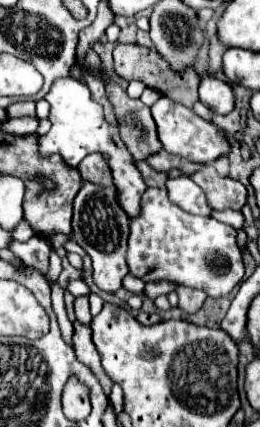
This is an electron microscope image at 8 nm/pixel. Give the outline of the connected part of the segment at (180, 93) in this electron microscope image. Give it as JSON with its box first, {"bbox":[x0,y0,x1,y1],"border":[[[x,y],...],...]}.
{"bbox":[114,43,200,107],"border":[[[130,43],[130,45],[116,45],[114,49],[114,71],[126,79],[126,81],[142,81],[146,87],[160,91],[162,95],[170,97],[176,103],[182,103],[186,107],[192,107],[198,101],[198,83],[200,77],[194,69],[184,71],[182,75],[174,75],[174,71],[170,71],[170,65],[154,51],[154,49],[146,49],[138,43]]]}

